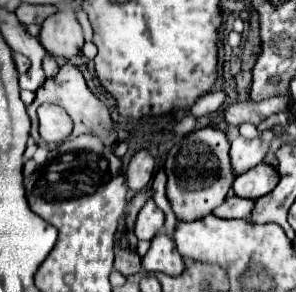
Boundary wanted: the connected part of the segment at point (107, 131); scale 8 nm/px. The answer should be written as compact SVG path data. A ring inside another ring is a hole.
M64 63L60 67L60 73L56 77L52 77L52 79L46 79L46 83L36 91L36 99L32 101L32 105L26 107L32 123L38 123L36 109L42 103L56 103L56 105L60 105L60 107L64 107L68 111L68 115L74 121L72 137L78 137L82 133L90 133L90 135L98 135L102 139L102 143L108 145L108 147L112 147L116 143L116 131L112 129L112 119L110 119L108 107L100 99L96 99L92 95L92 91L86 87L86 81L84 81L82 73L72 63Z

